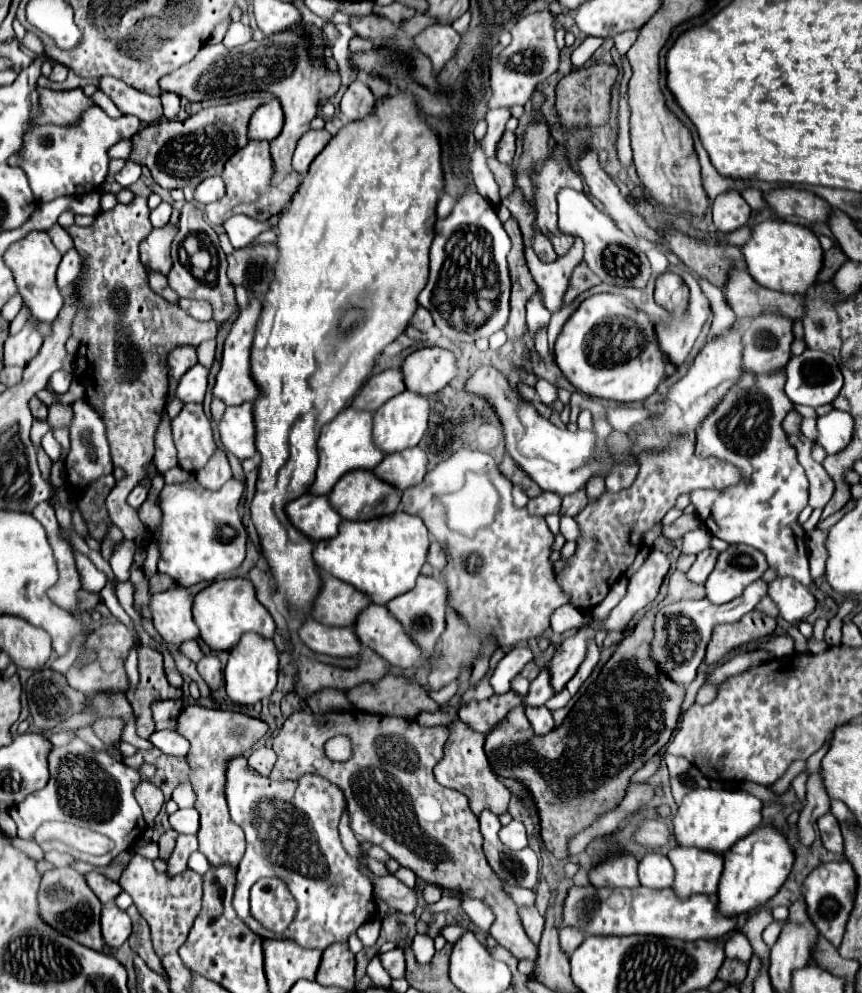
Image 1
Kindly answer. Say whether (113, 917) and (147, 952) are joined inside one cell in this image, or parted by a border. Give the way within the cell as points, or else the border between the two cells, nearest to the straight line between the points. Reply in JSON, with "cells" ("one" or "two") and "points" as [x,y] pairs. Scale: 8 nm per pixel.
{"cells":"two","points":[[127,911],[133,923],[133,933],[131,934],[131,936],[129,936],[127,944]]}

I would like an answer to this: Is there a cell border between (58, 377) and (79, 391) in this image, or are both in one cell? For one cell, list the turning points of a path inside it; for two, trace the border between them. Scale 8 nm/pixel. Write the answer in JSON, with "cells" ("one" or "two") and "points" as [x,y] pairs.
{"cells":"two","points":[[48,383],[49,386],[51,386],[51,390],[53,390],[53,392],[66,393],[70,388],[72,379]]}

